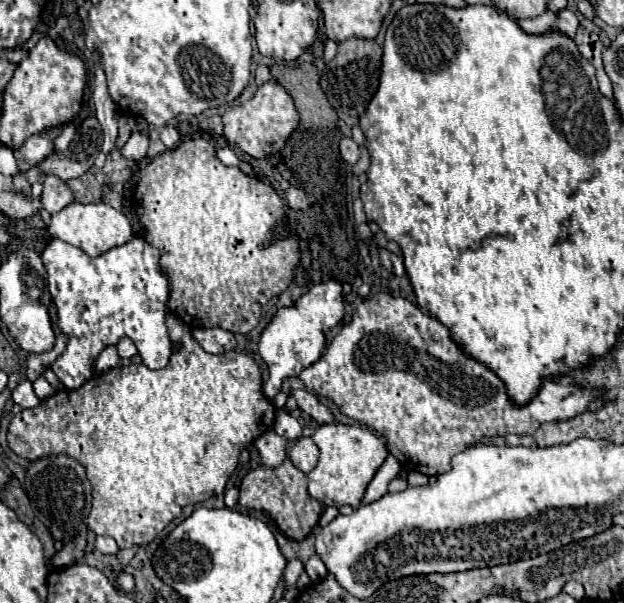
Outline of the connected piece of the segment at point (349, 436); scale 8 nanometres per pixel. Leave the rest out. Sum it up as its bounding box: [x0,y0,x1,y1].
[307,423,389,509]

